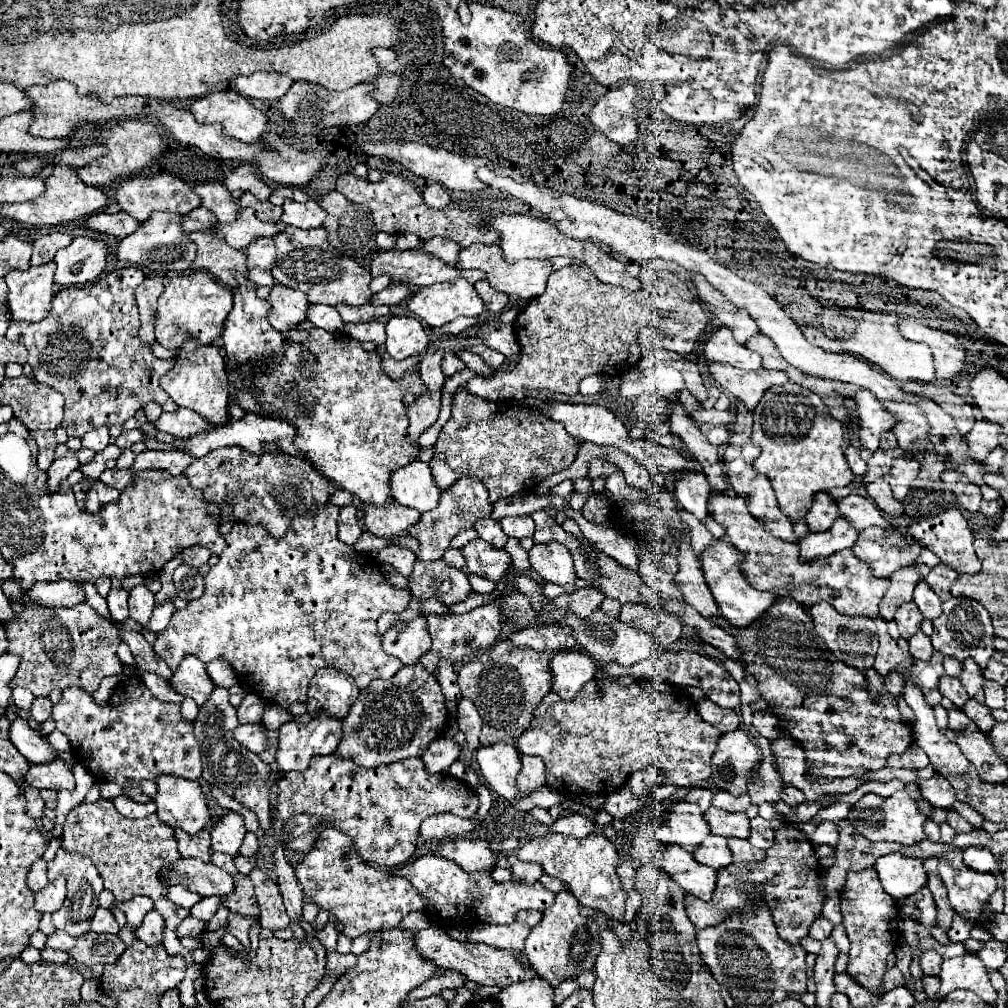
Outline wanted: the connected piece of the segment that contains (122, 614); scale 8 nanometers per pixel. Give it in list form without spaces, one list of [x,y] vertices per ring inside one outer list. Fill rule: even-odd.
[[[111,588],[107,594],[107,604],[111,612],[111,620],[121,624],[125,618],[129,618],[129,608],[127,608],[127,590],[125,588]]]

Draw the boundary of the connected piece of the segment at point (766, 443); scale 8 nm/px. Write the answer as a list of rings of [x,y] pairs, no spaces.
[[[815,404],[815,420],[811,420],[807,436],[803,436],[803,440],[795,440],[795,444],[767,440],[763,432],[753,432],[751,440],[761,446],[761,456],[753,462],[755,472],[771,480],[779,510],[791,520],[805,518],[817,492],[827,492],[835,486],[847,486],[853,480],[853,474],[843,456],[843,424],[829,414],[825,404]]]

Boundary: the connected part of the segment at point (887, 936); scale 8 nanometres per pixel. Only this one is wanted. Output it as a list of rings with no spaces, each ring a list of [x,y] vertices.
[[[865,868],[861,872],[847,874],[847,882],[841,890],[841,914],[843,914],[843,926],[851,942],[851,952],[849,952],[851,960],[847,972],[863,988],[877,992],[883,974],[887,970],[885,958],[887,954],[893,952],[901,934],[898,929],[897,904],[891,896],[887,896],[887,892],[883,892],[875,868]]]

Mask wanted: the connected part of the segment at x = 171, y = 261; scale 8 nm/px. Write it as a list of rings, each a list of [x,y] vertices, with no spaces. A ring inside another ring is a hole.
[[[153,212],[143,224],[139,224],[139,228],[133,234],[129,234],[117,244],[115,256],[121,262],[137,264],[137,266],[151,268],[151,270],[179,272],[179,270],[191,268],[191,260],[195,260],[195,244],[191,244],[191,240],[187,240],[187,234],[181,230],[179,214]]]

